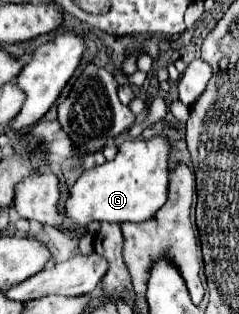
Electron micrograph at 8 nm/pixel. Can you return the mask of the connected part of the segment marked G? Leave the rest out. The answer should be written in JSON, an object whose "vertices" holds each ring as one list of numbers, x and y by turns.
{"vertices":[[157,133,147,141,123,141,113,161,85,169,75,181,75,187,71,187,69,199,65,201,67,217,79,227,87,227,89,221,141,223,143,219,151,219,151,215,155,215,155,211,167,201,169,155,171,143,163,133]]}

